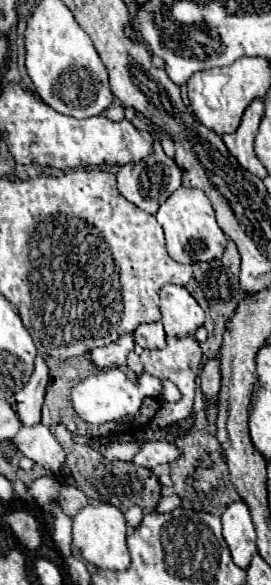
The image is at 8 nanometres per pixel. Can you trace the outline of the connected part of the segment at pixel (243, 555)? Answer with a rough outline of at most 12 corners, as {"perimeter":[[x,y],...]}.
{"perimeter":[[245,502],[221,516],[233,562],[247,568],[255,554],[255,528]]}

